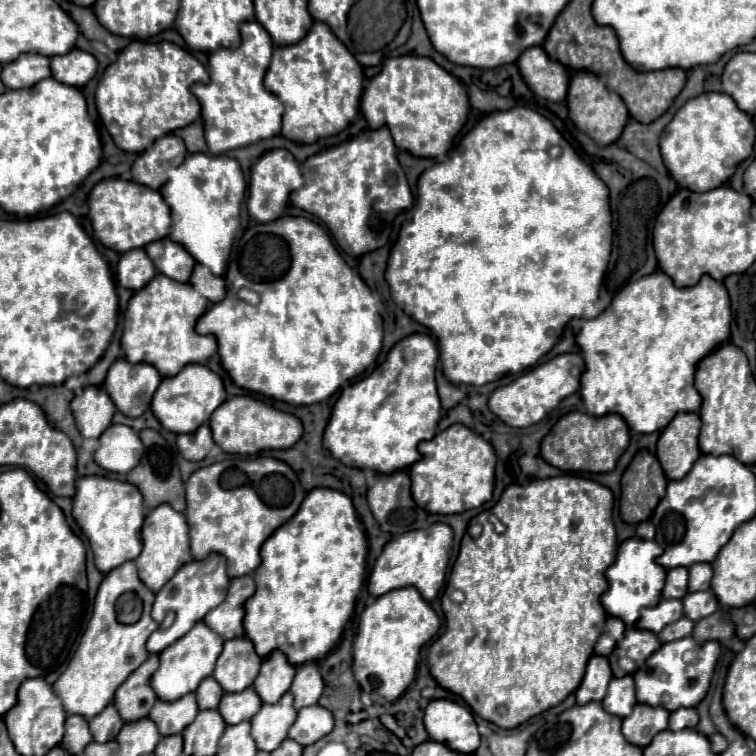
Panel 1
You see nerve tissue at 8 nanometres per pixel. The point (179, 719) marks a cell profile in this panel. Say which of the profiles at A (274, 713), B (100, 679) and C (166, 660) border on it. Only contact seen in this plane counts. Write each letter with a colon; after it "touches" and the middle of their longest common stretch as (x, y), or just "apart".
A: apart
B: apart
C: touches (176, 698)

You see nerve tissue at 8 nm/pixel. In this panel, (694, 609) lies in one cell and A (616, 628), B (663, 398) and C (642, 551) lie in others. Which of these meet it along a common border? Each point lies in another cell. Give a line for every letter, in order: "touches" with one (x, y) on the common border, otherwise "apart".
A: apart
B: apart
C: apart

